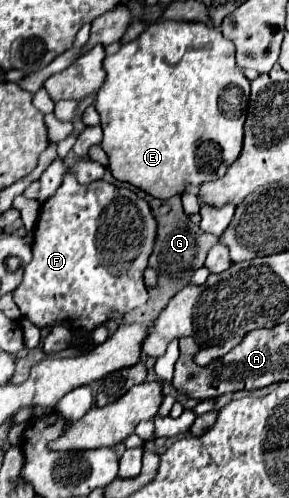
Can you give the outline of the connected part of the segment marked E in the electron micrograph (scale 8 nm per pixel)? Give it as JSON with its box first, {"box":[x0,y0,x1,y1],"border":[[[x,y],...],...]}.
{"box":[95,20,249,200],"border":[[[157,20],[157,22],[149,24],[139,38],[135,38],[129,44],[123,44],[117,54],[107,56],[103,60],[103,68],[107,72],[107,78],[105,78],[103,86],[99,88],[99,92],[97,92],[95,108],[97,108],[99,116],[101,116],[101,128],[103,128],[101,148],[109,156],[109,170],[111,170],[115,180],[129,182],[129,184],[141,188],[143,192],[151,194],[153,198],[165,200],[165,198],[171,198],[175,194],[183,194],[187,186],[201,186],[203,182],[221,178],[227,172],[227,168],[235,162],[235,158],[239,158],[241,148],[243,148],[243,124],[245,124],[245,118],[247,118],[245,92],[249,92],[249,80],[245,78],[243,70],[235,62],[235,46],[233,46],[233,42],[227,40],[221,34],[219,28],[211,28],[211,26],[201,24],[201,22]]]}

